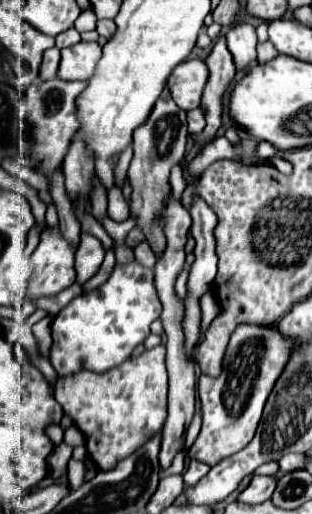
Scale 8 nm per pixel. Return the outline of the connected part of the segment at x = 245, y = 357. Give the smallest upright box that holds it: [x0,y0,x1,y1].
[188,324,296,466]

